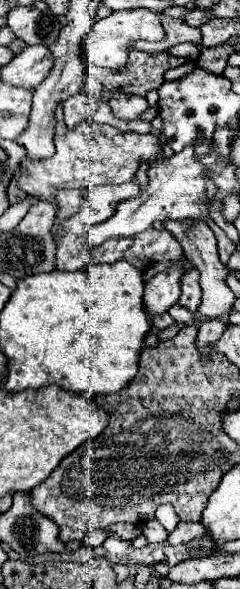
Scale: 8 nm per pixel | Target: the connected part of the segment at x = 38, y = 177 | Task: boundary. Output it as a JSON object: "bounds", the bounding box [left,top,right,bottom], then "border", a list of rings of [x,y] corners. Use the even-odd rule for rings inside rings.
{"bounds":[20,121,160,201],"border":[[[94,121],[82,123],[64,137],[56,137],[56,153],[50,159],[40,159],[28,167],[28,175],[20,179],[20,189],[34,199],[52,201],[60,189],[80,189],[98,185],[120,185],[134,179],[142,161],[154,159],[160,153],[160,139],[154,133],[126,133],[112,125]]]}

